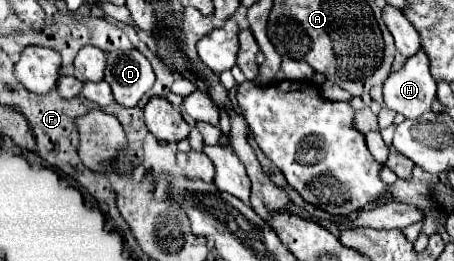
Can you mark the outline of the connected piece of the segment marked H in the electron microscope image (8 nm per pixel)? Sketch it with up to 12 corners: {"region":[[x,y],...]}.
{"region":[[419,49],[383,83],[389,109],[431,111],[437,83]]}

